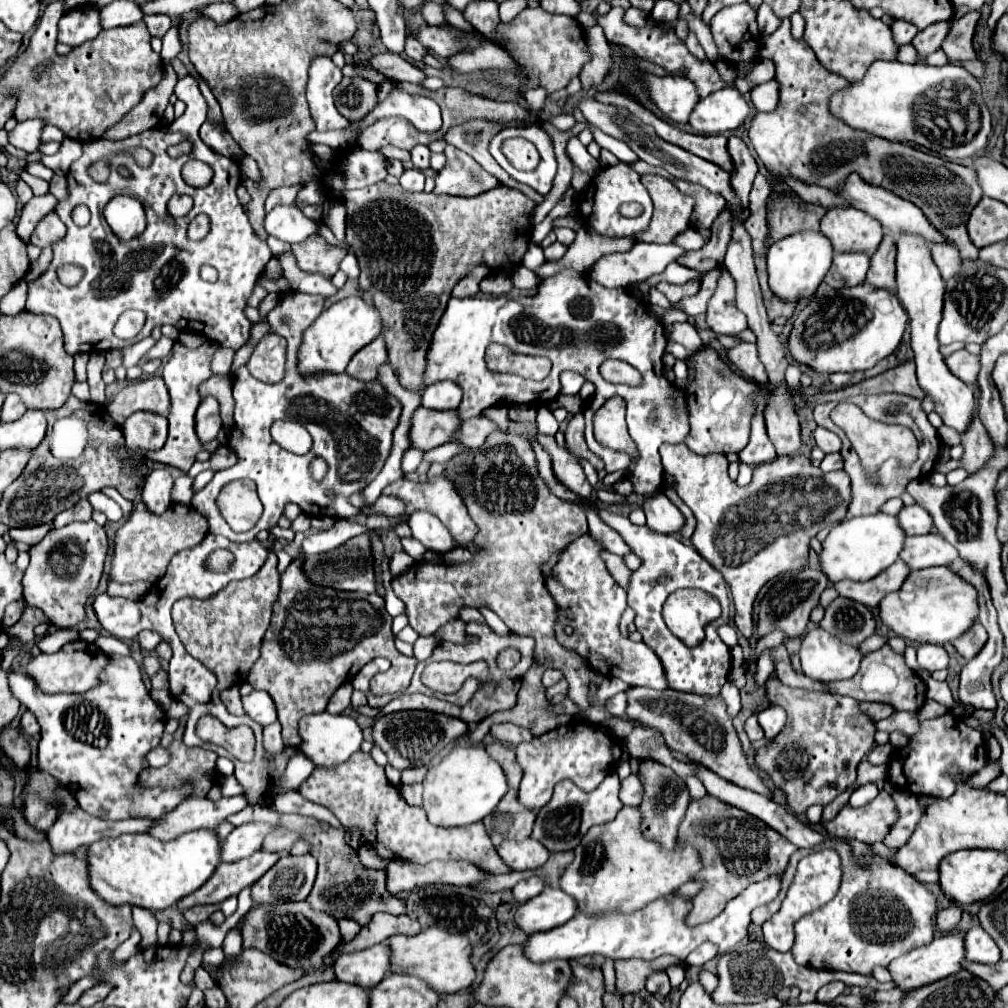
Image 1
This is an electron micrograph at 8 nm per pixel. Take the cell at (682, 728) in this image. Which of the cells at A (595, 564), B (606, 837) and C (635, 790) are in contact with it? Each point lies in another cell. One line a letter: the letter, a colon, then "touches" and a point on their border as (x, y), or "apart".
A: touches (648, 686)
B: apart
C: apart

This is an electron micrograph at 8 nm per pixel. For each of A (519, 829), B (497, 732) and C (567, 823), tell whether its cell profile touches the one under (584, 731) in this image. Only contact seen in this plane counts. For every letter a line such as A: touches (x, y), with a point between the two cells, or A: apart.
A: touches (523, 803)
B: touches (523, 742)
C: touches (575, 785)

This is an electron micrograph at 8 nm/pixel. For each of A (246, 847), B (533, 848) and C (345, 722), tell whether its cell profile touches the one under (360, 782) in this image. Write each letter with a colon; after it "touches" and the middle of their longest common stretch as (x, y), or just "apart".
A: apart
B: touches (505, 861)
C: touches (338, 763)

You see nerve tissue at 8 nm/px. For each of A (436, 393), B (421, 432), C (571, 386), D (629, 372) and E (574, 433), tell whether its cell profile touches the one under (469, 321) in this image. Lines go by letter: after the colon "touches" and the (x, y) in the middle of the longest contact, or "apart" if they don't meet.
A: touches (455, 383)
B: touches (460, 415)
C: touches (571, 371)
D: touches (621, 383)
E: touches (586, 442)

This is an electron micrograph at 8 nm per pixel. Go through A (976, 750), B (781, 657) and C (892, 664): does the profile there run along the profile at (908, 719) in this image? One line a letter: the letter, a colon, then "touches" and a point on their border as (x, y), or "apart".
A: touches (918, 730)
B: apart
C: touches (907, 710)

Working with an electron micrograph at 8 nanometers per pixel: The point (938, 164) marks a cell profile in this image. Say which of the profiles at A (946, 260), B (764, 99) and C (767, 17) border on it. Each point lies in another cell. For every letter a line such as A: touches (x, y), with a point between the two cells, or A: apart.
A: touches (957, 250)
B: touches (778, 98)
C: touches (774, 29)

